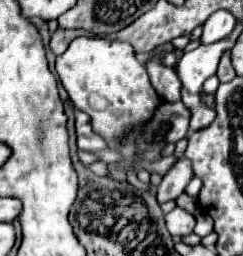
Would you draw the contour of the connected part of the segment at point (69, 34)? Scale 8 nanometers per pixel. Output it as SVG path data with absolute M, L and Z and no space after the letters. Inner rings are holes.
M58 28L54 34L52 34L52 40L50 40L50 50L58 56L62 52L66 52L68 44L74 40L76 32L74 30L64 30L64 28Z

